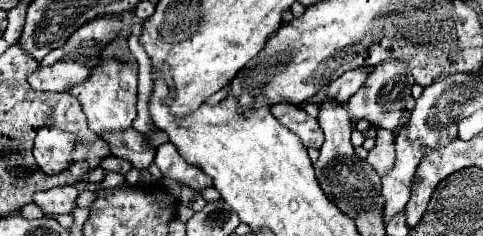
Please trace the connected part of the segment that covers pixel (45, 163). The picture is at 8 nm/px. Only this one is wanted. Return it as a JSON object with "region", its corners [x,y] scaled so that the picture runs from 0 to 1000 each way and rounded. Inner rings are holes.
{"region":[[[87,542],[70,610],[70,669],[83,720],[91,720],[95,737],[120,737],[137,720],[137,703],[145,695],[153,602],[157,585],[133,551]]]}

